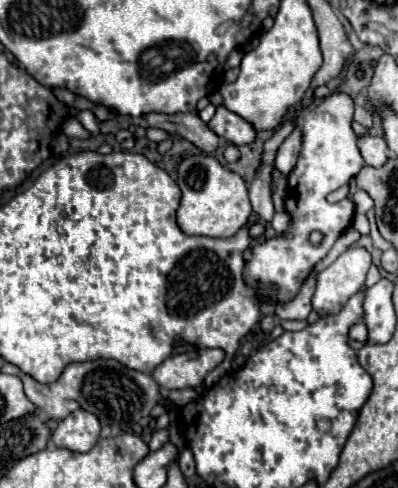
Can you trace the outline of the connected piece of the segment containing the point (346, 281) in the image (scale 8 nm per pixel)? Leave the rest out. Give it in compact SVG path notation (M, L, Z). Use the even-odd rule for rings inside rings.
M350 248L342 252L334 264L318 274L318 286L312 296L312 308L322 316L338 314L348 298L364 288L366 272L372 256L366 248Z

